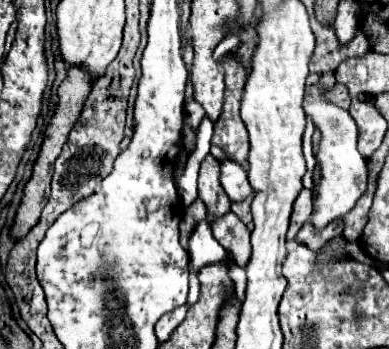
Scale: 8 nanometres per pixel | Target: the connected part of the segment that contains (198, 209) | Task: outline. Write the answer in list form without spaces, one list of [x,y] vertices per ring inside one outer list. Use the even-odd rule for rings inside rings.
[[[200,198],[194,200],[194,202],[186,208],[186,216],[184,216],[184,220],[180,222],[180,242],[182,242],[184,248],[188,246],[188,236],[190,236],[192,228],[194,228],[200,220],[204,220],[204,216],[206,216],[206,208],[204,208],[204,202],[202,202]]]

